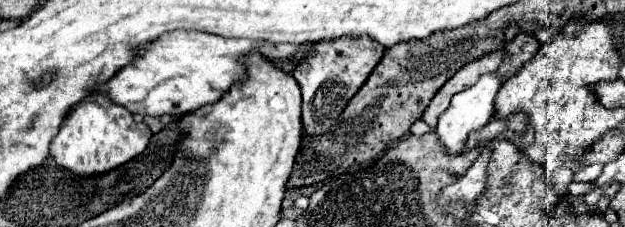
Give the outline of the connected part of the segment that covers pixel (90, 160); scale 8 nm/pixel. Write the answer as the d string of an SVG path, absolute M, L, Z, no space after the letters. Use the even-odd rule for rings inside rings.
M90 93L62 121L60 131L50 143L50 155L60 167L74 175L102 175L140 155L148 147L150 137L152 133L148 125L136 123L128 109L108 101L102 93ZM88 103L100 107L88 107Z

